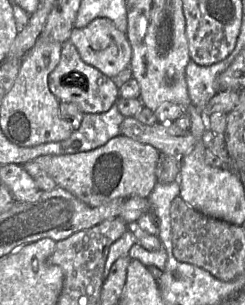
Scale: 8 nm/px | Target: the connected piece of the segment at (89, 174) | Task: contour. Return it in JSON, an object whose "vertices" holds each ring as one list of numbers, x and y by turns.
{"vertices":[[118,135,93,150,76,154,44,155,32,160,56,183,91,207,98,207,112,200,131,197,148,198,157,184,156,166,160,151,149,144,140,143,128,136]]}

